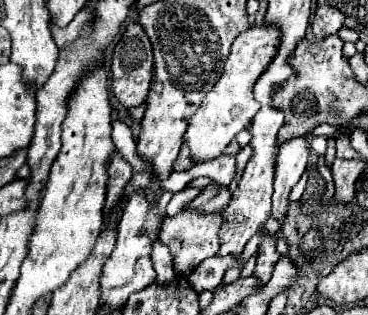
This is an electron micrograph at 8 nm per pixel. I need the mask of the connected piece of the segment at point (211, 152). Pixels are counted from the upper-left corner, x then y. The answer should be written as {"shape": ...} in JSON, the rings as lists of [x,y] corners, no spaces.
{"shape":[[[251,25],[251,29],[243,31],[233,41],[221,79],[207,93],[207,97],[203,99],[197,113],[191,117],[189,127],[183,135],[183,143],[189,147],[193,163],[213,161],[215,157],[223,155],[225,147],[233,141],[233,137],[239,131],[249,129],[251,117],[259,111],[259,105],[255,105],[253,99],[253,85],[263,73],[263,69],[267,69],[271,57],[275,55],[277,45],[279,45],[279,31],[271,29],[269,25],[261,25],[261,27]]]}

